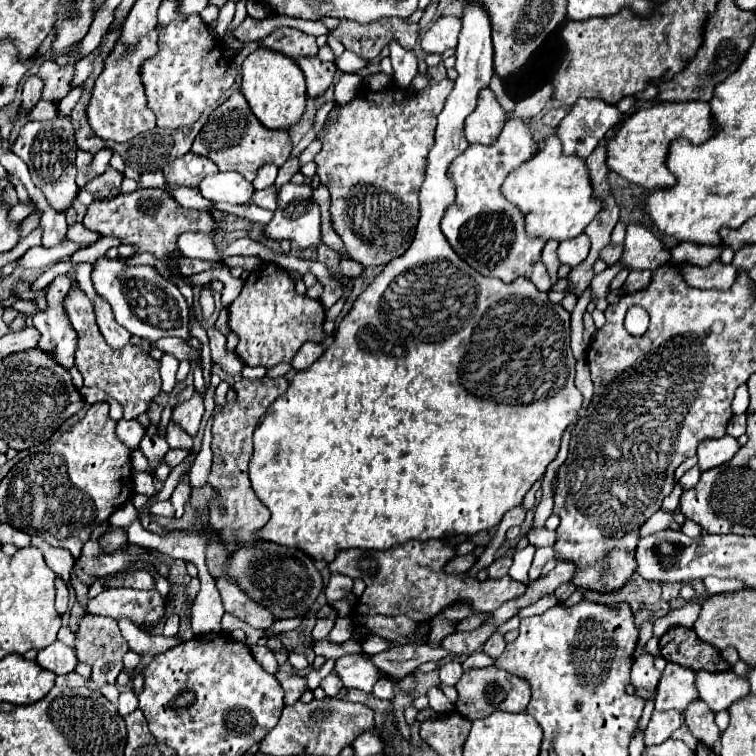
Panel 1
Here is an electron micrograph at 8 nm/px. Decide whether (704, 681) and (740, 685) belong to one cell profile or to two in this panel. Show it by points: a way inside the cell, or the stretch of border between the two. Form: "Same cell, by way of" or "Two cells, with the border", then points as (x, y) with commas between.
Same cell, by way of (722, 683)

